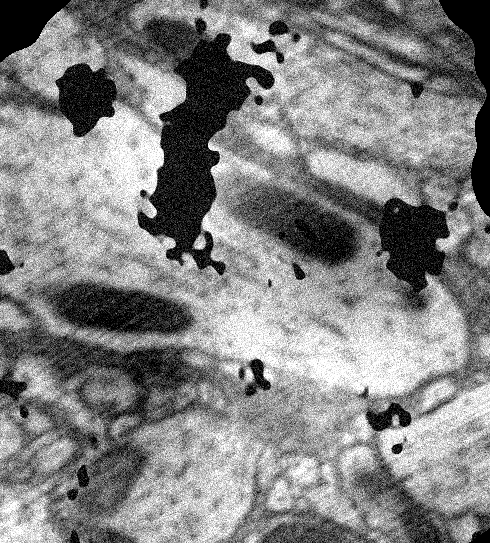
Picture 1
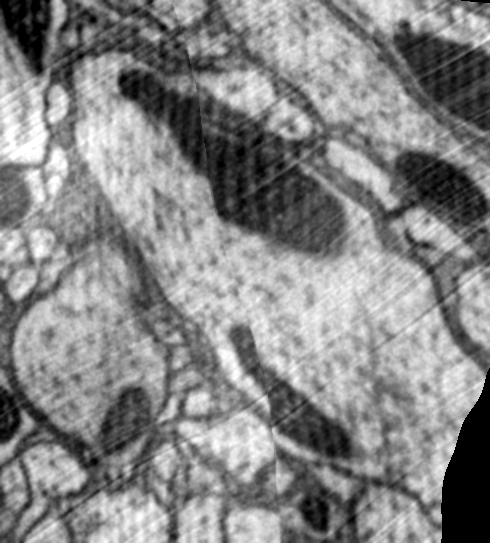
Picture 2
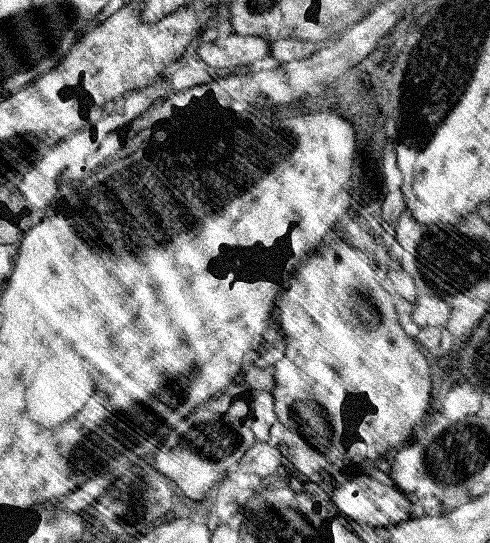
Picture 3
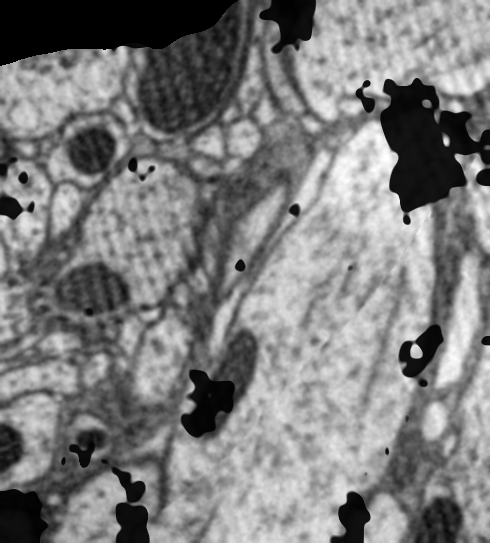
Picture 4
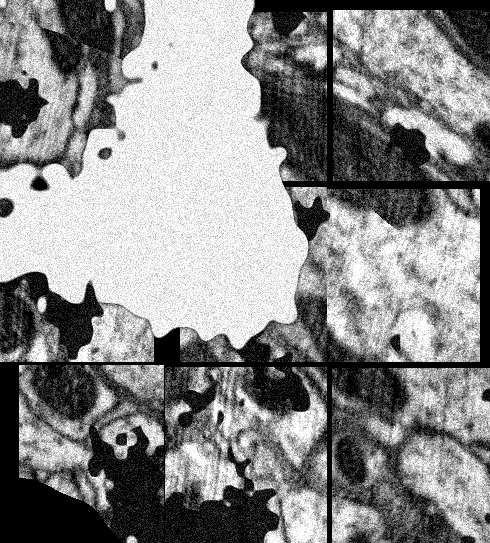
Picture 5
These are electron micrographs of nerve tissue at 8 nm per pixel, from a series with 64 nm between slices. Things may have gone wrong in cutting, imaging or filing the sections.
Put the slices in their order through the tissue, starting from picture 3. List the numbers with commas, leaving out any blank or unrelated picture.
3, 5, 2, 1, 4

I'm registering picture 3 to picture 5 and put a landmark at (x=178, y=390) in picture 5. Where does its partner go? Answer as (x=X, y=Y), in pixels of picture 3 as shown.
(x=316, y=450)

